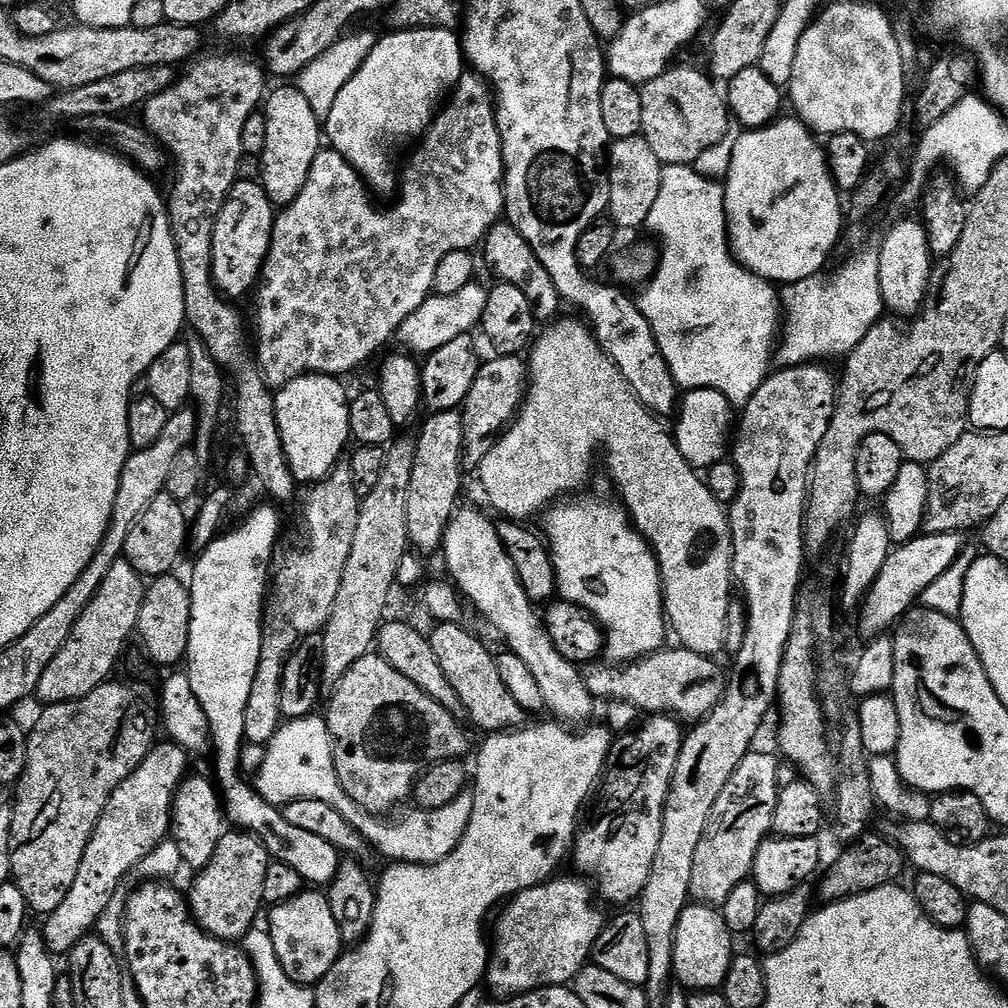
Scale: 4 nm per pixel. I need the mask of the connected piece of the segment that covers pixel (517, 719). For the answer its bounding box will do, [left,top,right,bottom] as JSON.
[430,624,526,734]

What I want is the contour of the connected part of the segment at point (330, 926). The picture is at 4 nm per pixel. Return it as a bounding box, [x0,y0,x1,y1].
[266,890,346,986]

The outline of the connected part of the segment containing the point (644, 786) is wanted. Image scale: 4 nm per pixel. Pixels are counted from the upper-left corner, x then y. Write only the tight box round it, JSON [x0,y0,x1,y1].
[570,714,686,906]

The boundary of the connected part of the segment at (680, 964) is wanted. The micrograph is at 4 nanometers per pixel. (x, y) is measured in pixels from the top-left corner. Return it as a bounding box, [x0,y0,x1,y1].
[672,903,734,992]

